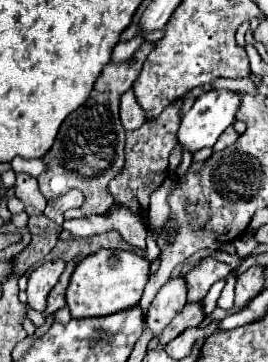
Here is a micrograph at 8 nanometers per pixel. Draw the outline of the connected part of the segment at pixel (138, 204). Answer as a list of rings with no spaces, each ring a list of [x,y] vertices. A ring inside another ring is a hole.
[[[181,99],[173,101],[171,105],[167,105],[167,109],[159,117],[147,121],[141,129],[127,133],[127,145],[125,145],[127,161],[125,161],[125,167],[109,183],[109,193],[113,195],[115,203],[125,203],[127,207],[131,207],[133,211],[137,211],[139,215],[147,213],[151,193],[167,177],[169,153],[177,145],[177,141],[175,141],[175,129],[179,129],[179,109],[181,109],[181,105],[183,105]]]

